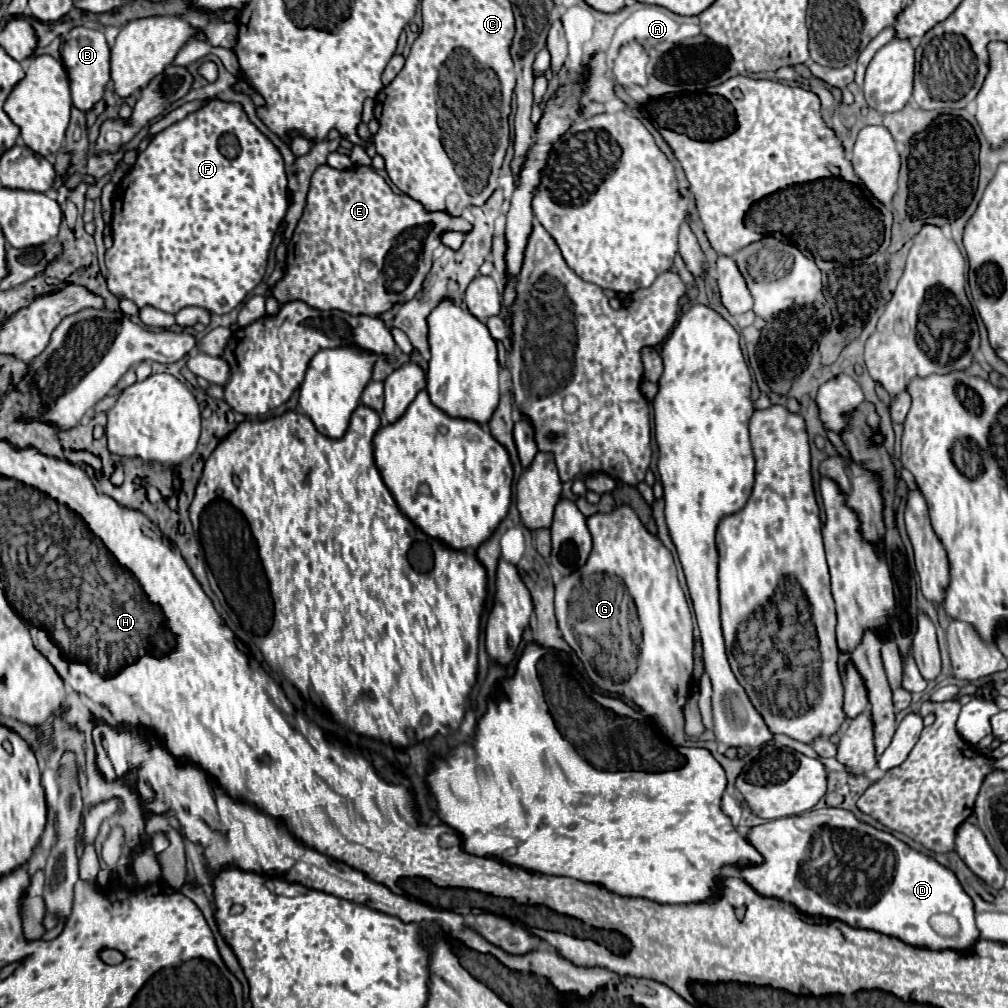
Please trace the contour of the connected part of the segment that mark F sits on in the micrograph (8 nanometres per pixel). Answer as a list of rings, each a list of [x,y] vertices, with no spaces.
[[[218,98],[206,100],[206,106],[202,106],[196,112],[190,112],[184,120],[180,120],[180,122],[172,124],[170,128],[162,130],[160,134],[156,134],[150,140],[150,144],[146,146],[146,150],[138,154],[134,168],[116,186],[114,214],[112,214],[114,246],[110,250],[106,250],[106,268],[108,268],[106,282],[108,282],[110,292],[116,294],[118,298],[120,296],[130,298],[138,308],[154,306],[154,308],[160,308],[160,310],[170,312],[170,314],[174,314],[174,312],[178,312],[180,308],[186,308],[186,306],[202,306],[202,308],[208,308],[214,314],[228,314],[232,308],[236,308],[246,298],[248,292],[252,292],[260,284],[260,280],[266,272],[266,262],[268,262],[270,246],[272,246],[272,240],[274,240],[274,228],[280,226],[280,222],[284,220],[286,210],[288,210],[286,186],[288,186],[288,178],[286,178],[282,154],[248,120],[242,106],[236,104],[236,102],[222,102]]]

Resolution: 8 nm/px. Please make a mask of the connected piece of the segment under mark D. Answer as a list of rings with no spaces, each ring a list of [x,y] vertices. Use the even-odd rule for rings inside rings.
[[[822,808],[822,810],[808,810],[808,814],[788,816],[770,820],[760,826],[752,826],[748,830],[746,840],[762,854],[764,862],[760,866],[744,866],[736,868],[744,874],[744,880],[764,896],[780,898],[794,904],[798,910],[824,916],[832,920],[842,920],[856,928],[876,930],[880,934],[888,934],[900,938],[906,944],[930,948],[930,950],[960,950],[968,952],[974,942],[980,938],[980,932],[974,922],[974,904],[960,886],[958,878],[946,866],[940,866],[934,858],[912,850],[902,840],[894,838],[890,832],[876,830],[870,824],[860,822],[850,810],[842,808]],[[932,914],[952,914],[960,922],[958,936],[938,936],[932,926],[928,924]]]

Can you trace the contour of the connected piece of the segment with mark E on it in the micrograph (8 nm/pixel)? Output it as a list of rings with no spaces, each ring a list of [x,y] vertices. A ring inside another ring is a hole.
[[[322,164],[312,174],[308,202],[294,230],[294,236],[288,242],[286,272],[274,288],[274,296],[280,304],[288,300],[302,300],[320,310],[336,308],[348,314],[380,316],[392,306],[408,302],[420,292],[422,282],[432,268],[432,252],[436,250],[436,242],[440,242],[440,236],[446,230],[468,232],[470,222],[444,214],[440,210],[428,212],[414,198],[408,198],[406,194],[394,194],[386,180],[376,174],[372,166],[352,166],[348,170],[336,170],[328,164]],[[362,260],[370,260],[378,266],[380,274],[374,282],[364,282],[358,276]]]

